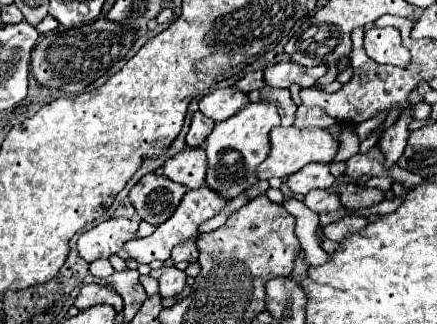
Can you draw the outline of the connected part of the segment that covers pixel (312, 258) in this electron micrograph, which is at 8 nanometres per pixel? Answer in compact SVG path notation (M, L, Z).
M292 195L284 199L284 209L288 213L292 213L296 217L296 237L302 245L302 251L306 253L306 261L308 265L316 267L316 265L322 265L326 261L330 261L330 255L324 253L320 249L320 243L318 243L318 213L310 211L302 201L294 199Z

